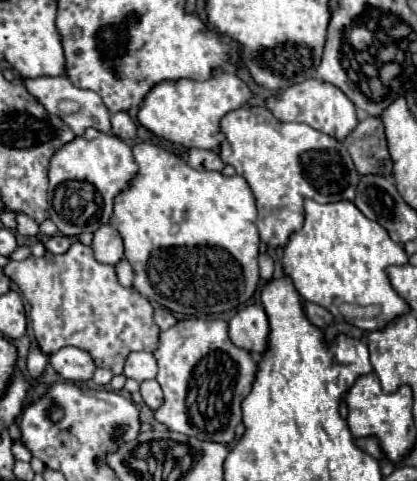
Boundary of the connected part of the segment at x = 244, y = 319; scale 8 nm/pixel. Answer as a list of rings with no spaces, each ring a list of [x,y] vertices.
[[[250,304],[238,310],[228,322],[228,334],[234,346],[248,352],[264,352],[268,346],[268,316],[260,304]]]

